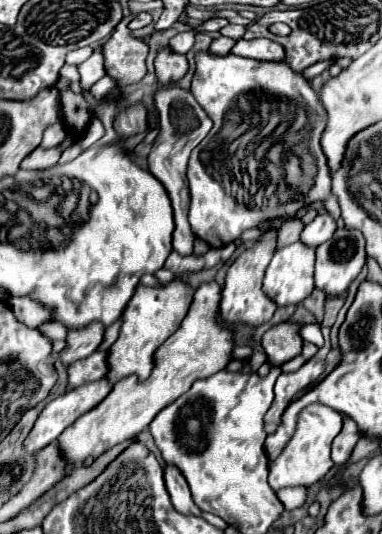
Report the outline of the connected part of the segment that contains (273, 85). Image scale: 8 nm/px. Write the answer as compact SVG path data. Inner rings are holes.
M196 52L196 72L190 84L190 90L196 98L196 102L206 110L210 120L214 122L210 134L194 148L190 162L188 162L188 186L190 186L190 226L192 232L208 242L210 248L220 248L228 242L234 242L244 230L256 228L266 224L268 220L274 220L278 216L294 216L300 208L312 204L312 202L322 202L326 196L330 196L330 168L326 164L326 156L320 148L320 136L326 120L326 112L322 110L322 104L316 96L316 92L310 88L308 80L302 74L294 74L292 68L286 62L260 62L260 60L250 60L242 56L216 56L210 52Z

